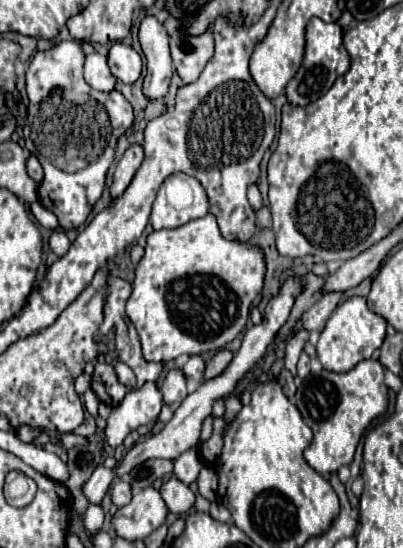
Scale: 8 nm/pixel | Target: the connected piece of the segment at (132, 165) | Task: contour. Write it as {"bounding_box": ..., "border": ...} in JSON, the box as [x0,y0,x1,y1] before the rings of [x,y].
{"bounding_box":[110,144,144,198],"border":[[[130,144],[128,150],[124,152],[122,160],[120,160],[118,166],[116,166],[114,182],[112,182],[112,188],[110,188],[112,198],[120,196],[120,194],[126,190],[126,186],[128,186],[130,180],[134,178],[136,170],[140,168],[142,158],[144,158],[144,150],[142,150],[142,146],[140,146],[140,144]]]}

